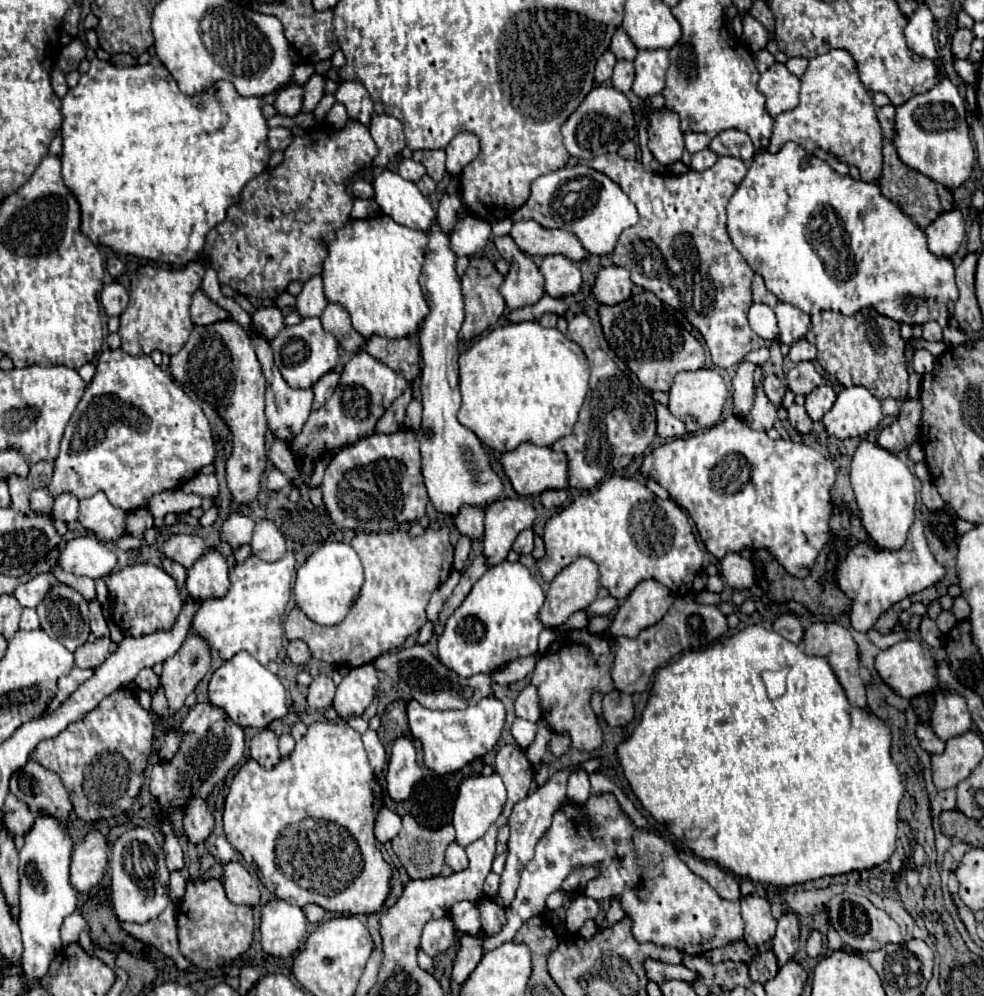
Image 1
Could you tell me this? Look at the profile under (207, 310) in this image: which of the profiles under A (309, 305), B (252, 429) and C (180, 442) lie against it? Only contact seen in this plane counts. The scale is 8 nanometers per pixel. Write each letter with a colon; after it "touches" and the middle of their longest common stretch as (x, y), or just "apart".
A: apart
B: touches (212, 323)
C: apart

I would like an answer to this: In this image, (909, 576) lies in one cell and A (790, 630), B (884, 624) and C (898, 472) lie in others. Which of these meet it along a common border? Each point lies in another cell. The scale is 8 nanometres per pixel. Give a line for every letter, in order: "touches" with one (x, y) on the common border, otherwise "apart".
A: apart
B: touches (889, 607)
C: touches (905, 539)

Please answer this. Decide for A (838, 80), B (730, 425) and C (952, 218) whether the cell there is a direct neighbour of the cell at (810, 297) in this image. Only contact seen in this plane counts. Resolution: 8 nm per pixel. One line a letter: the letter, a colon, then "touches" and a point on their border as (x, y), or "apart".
A: touches (784, 144)
B: apart
C: touches (928, 247)

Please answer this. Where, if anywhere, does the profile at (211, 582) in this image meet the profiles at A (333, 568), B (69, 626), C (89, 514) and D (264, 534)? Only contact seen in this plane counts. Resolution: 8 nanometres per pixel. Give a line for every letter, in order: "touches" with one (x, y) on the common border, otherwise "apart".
A: apart
B: apart
C: apart
D: apart

